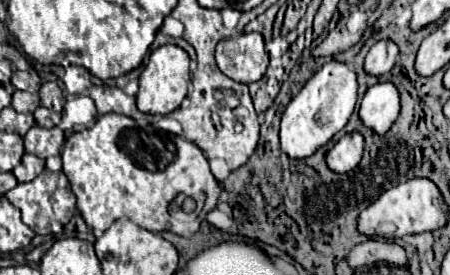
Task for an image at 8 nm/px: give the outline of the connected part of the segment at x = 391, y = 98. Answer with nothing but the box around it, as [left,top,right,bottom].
[359,82,399,134]

